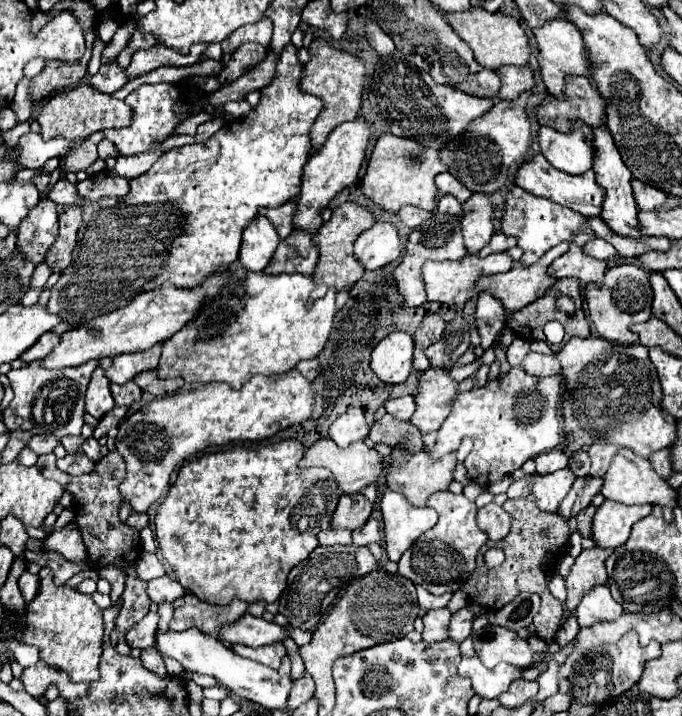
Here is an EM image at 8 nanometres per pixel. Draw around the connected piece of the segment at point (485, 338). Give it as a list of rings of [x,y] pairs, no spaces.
[[[481,293],[477,299],[475,319],[477,319],[479,335],[481,335],[481,347],[489,349],[495,343],[495,337],[505,327],[505,309],[501,301],[497,301],[489,293]]]

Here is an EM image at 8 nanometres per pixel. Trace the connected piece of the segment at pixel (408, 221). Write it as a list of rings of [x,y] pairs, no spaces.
[[[403,207],[403,209],[397,211],[397,215],[399,215],[399,219],[401,219],[407,227],[411,227],[411,229],[421,227],[421,225],[429,219],[429,213],[423,211],[423,209],[417,209],[417,207]]]

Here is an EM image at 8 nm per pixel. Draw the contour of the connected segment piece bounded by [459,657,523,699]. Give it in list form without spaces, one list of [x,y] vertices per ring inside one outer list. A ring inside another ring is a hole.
[[[463,657],[459,663],[459,675],[471,679],[479,697],[495,699],[507,691],[515,679],[521,679],[523,667],[499,663],[495,669],[487,669],[483,663],[479,663],[479,657]]]

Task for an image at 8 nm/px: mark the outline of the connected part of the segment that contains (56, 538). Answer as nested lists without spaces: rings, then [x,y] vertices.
[[[73,523],[59,529],[59,531],[53,531],[51,535],[47,535],[45,549],[57,551],[67,561],[83,561],[87,557],[85,545],[83,545],[83,541],[79,537],[79,529],[75,529]]]

